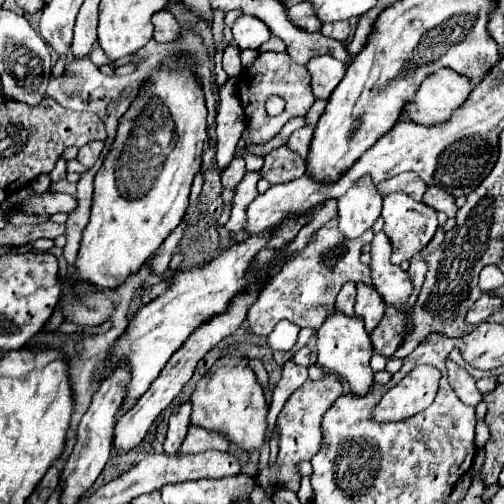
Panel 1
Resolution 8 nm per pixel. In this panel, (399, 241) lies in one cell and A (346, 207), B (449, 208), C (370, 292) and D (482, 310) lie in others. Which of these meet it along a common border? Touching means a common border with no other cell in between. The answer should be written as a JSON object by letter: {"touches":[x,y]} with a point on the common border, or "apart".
{"A":{"touches":[382,205]},"B":{"touches":[429,205]},"C":"apart","D":"apart"}

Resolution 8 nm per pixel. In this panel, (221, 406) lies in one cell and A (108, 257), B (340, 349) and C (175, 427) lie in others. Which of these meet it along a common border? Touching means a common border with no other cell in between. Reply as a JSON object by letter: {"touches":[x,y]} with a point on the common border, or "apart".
{"A":"apart","B":"apart","C":{"touches":[190,412]}}

